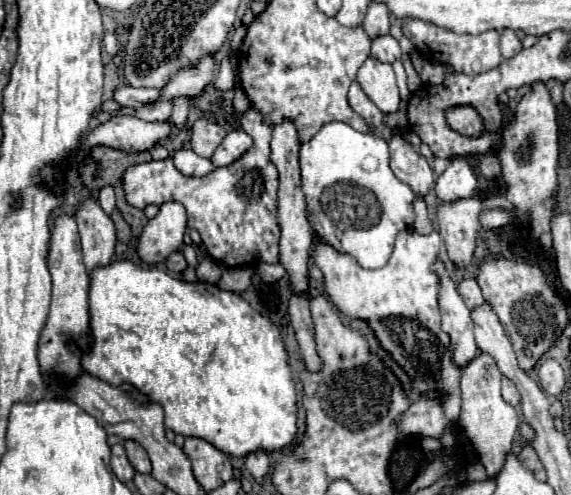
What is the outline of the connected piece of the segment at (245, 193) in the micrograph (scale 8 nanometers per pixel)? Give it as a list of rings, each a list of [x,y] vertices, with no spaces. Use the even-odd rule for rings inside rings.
[[[251,108],[243,114],[241,120],[243,130],[253,138],[253,148],[247,150],[239,160],[235,160],[229,166],[215,168],[211,174],[203,178],[191,178],[183,176],[175,166],[171,158],[165,160],[151,160],[147,164],[137,164],[125,170],[123,174],[123,190],[127,196],[127,202],[135,208],[145,208],[149,204],[161,206],[167,200],[181,202],[187,208],[189,228],[195,228],[201,234],[201,240],[209,252],[209,256],[223,266],[235,268],[235,266],[255,266],[259,262],[275,264],[279,262],[279,224],[277,224],[277,168],[269,158],[269,142],[271,142],[271,124],[265,120],[265,116]]]

